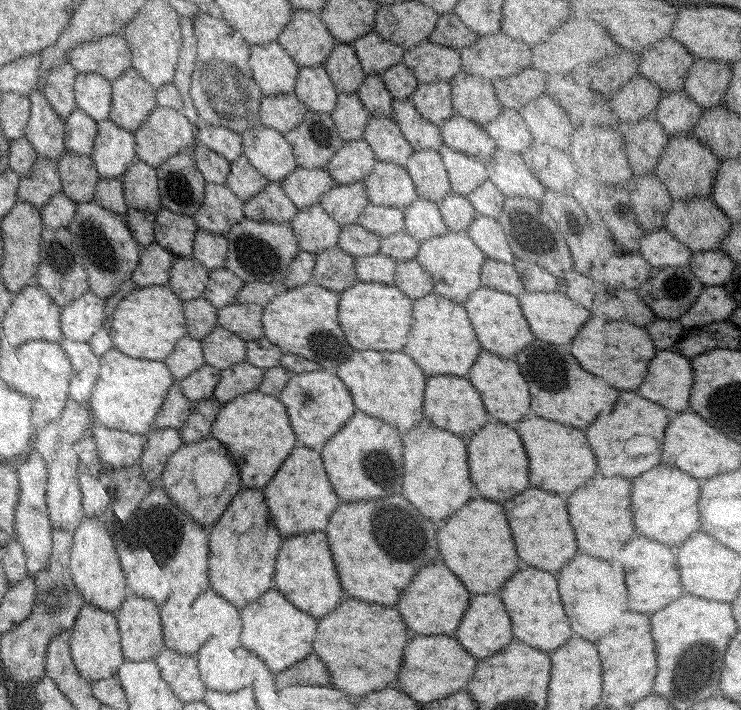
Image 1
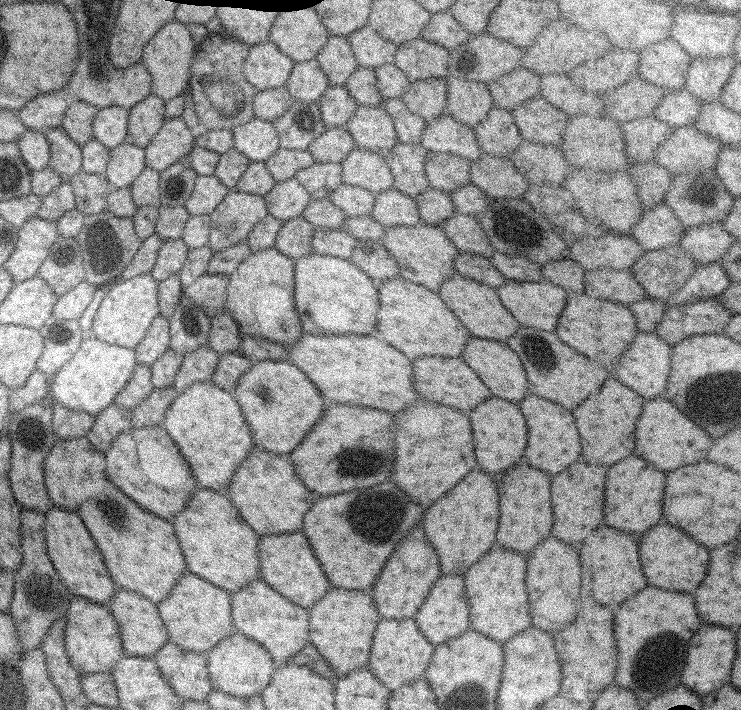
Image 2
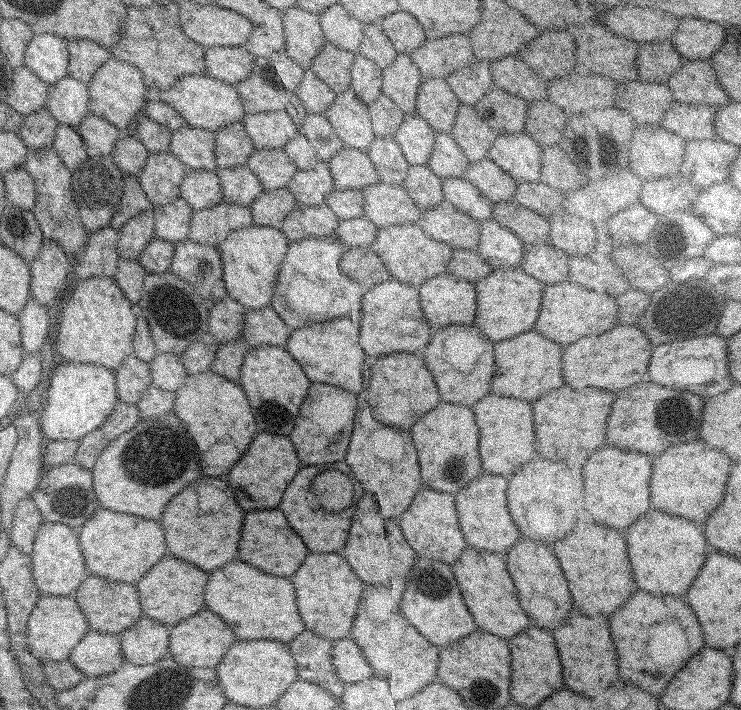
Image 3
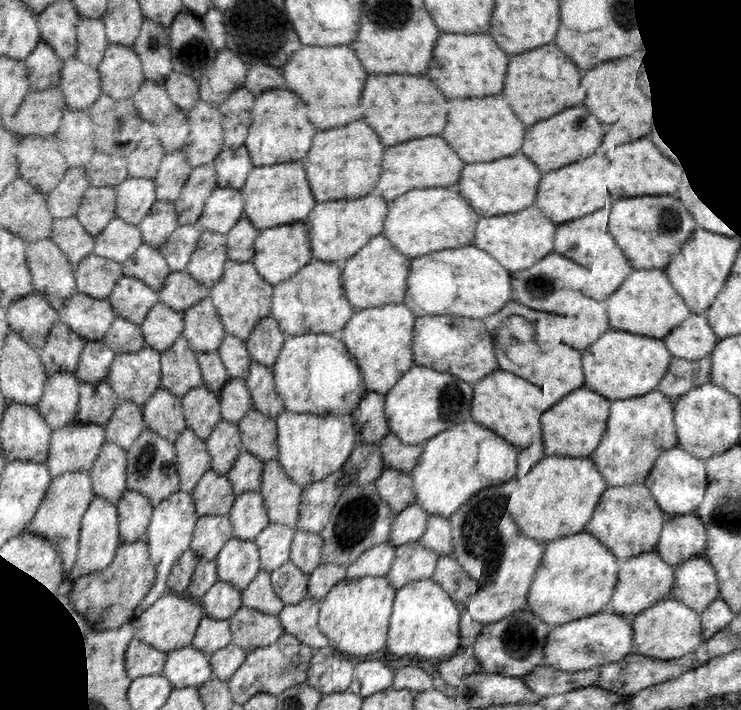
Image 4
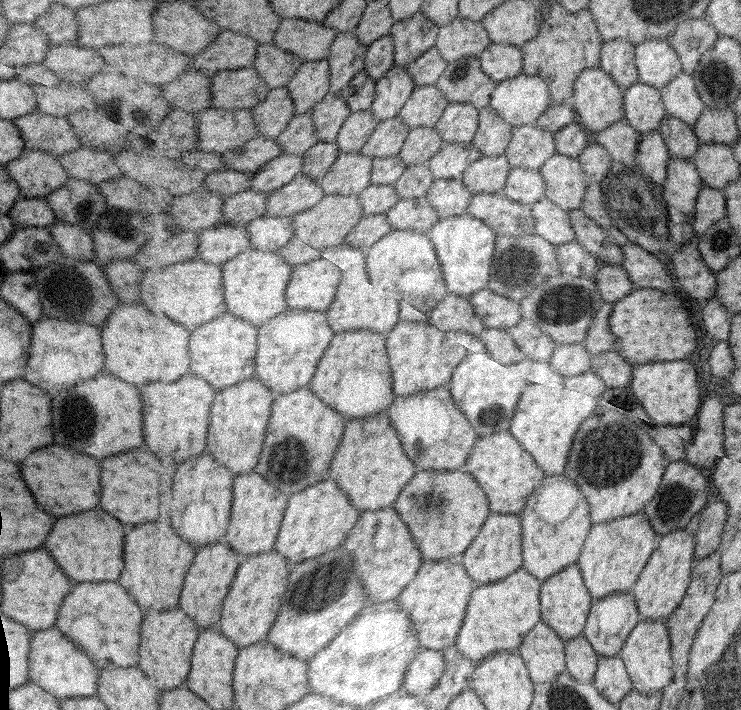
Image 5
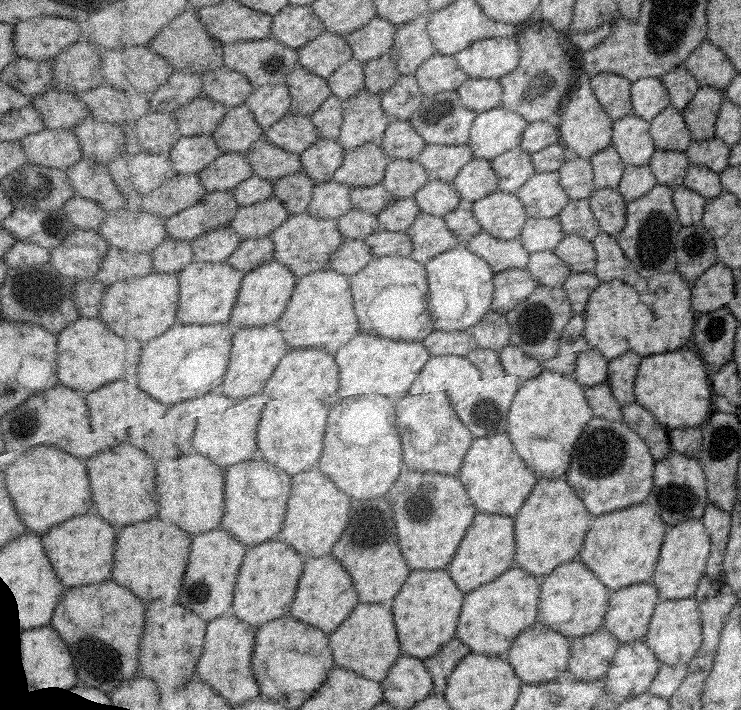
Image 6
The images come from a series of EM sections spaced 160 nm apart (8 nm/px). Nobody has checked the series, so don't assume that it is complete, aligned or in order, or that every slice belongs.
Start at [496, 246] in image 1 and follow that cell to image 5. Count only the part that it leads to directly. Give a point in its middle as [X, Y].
[302, 194]

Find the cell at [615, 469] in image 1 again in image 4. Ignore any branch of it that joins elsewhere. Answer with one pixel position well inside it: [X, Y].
[403, 108]

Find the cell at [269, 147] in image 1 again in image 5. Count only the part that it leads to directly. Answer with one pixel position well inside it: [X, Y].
[522, 100]

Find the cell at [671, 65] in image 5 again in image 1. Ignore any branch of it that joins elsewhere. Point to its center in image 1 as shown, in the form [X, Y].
[91, 93]

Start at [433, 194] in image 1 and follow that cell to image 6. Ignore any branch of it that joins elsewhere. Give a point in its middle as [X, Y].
[321, 161]

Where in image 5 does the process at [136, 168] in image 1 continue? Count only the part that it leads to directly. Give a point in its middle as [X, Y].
[622, 143]

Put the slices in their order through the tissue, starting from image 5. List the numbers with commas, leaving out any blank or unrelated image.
5, 3, 4, 6, 2, 1

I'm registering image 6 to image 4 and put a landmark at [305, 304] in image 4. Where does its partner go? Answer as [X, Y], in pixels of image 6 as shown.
[328, 299]

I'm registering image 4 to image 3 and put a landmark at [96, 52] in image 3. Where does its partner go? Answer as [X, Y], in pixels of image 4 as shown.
[132, 655]

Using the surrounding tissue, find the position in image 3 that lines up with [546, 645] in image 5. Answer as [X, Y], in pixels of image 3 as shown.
[191, 630]

